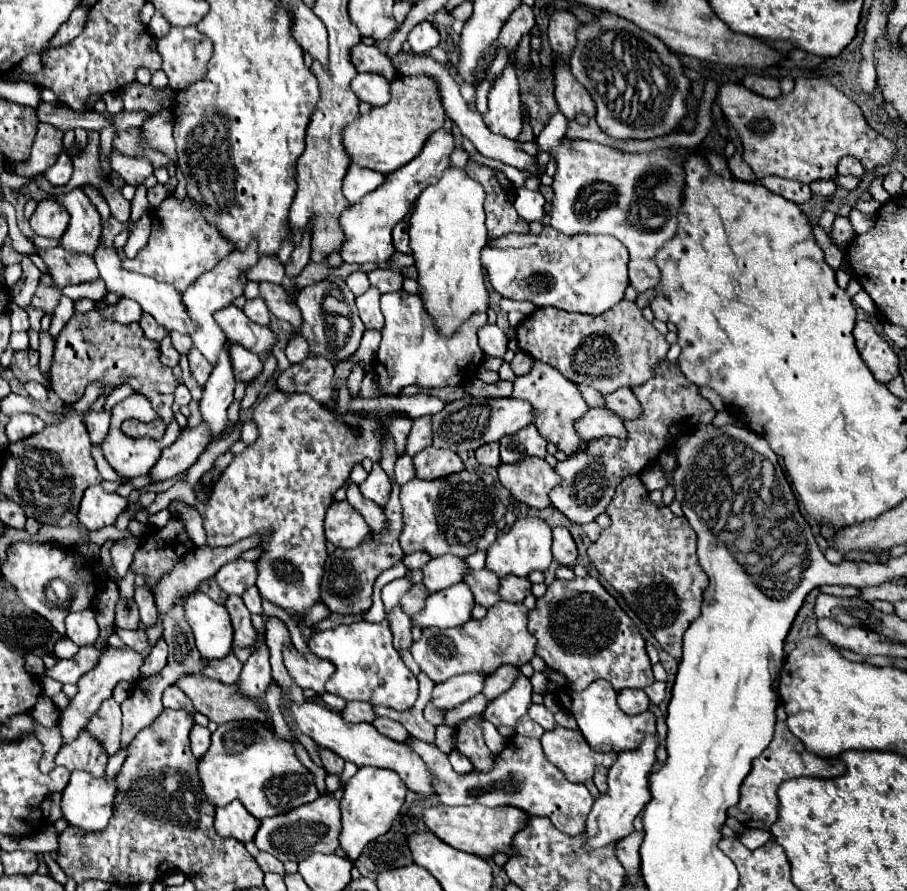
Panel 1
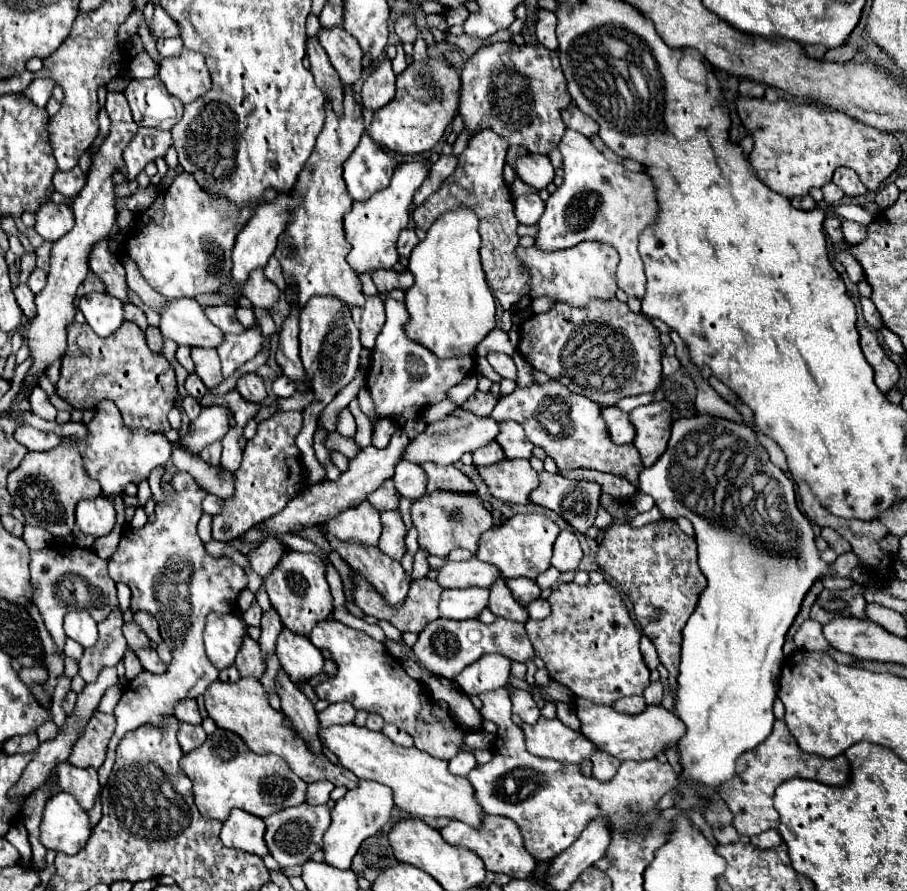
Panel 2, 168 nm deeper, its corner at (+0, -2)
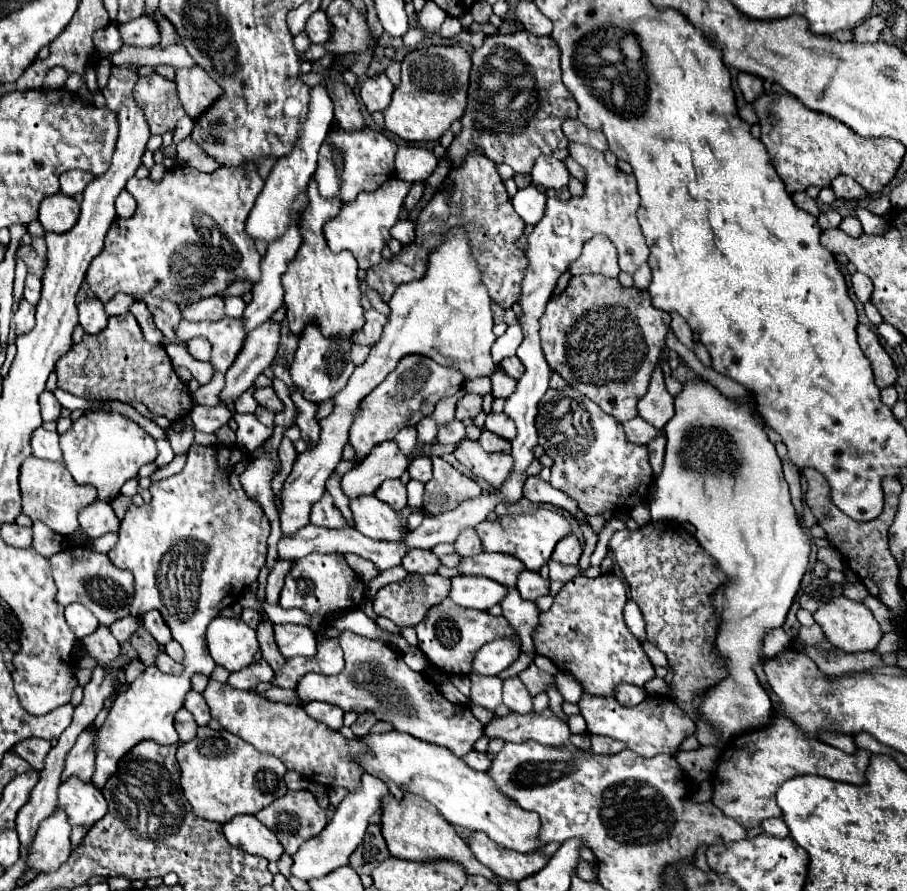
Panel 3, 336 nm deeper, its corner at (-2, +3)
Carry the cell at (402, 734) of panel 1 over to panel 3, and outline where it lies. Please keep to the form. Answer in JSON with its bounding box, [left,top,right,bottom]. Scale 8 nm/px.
[351,712,377,736]

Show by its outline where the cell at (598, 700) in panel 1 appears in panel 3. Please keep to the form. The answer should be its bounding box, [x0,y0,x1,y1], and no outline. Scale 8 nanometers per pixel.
[579,694,697,758]

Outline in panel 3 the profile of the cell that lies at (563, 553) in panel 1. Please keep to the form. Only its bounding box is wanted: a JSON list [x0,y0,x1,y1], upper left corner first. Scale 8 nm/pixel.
[551,534,583,564]

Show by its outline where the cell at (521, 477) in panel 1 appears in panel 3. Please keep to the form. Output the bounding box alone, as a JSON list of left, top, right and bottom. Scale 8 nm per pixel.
[453,440,513,490]

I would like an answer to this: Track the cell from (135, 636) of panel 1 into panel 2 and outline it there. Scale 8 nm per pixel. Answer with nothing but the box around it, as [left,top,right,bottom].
[135,647,167,673]

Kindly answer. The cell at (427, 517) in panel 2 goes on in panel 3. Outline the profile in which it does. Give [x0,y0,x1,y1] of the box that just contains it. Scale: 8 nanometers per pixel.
[453,528,483,556]

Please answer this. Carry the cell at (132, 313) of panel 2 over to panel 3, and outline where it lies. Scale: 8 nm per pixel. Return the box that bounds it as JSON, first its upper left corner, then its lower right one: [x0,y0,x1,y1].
[105,294,133,316]

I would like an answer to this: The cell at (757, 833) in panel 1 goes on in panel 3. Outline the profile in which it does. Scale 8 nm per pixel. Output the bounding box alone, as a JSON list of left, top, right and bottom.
[761,818,789,838]

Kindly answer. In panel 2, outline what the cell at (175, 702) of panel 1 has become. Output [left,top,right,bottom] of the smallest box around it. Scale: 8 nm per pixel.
[175,699,201,725]

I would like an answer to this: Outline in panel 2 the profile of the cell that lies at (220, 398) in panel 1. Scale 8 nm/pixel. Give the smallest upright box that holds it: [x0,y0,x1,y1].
[217,321,261,377]

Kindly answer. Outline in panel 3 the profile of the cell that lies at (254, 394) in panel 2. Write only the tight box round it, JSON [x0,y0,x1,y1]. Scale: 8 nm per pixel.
[253,388,283,412]

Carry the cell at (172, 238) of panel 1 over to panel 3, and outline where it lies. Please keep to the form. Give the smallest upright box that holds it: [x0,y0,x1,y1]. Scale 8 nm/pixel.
[89,164,265,306]

